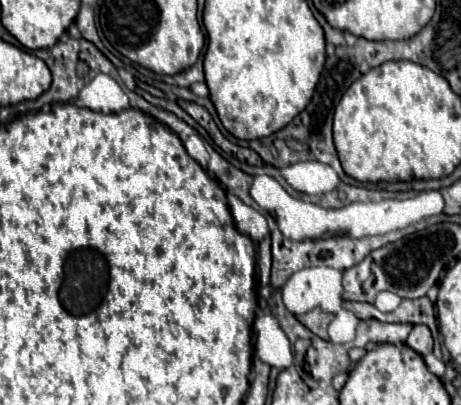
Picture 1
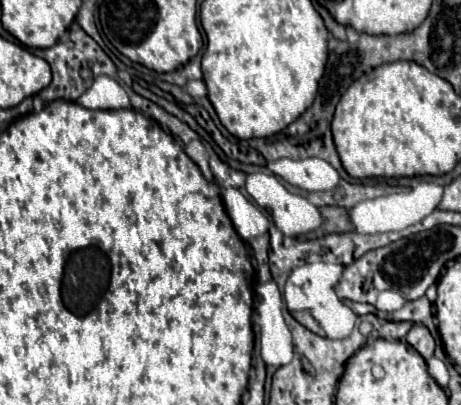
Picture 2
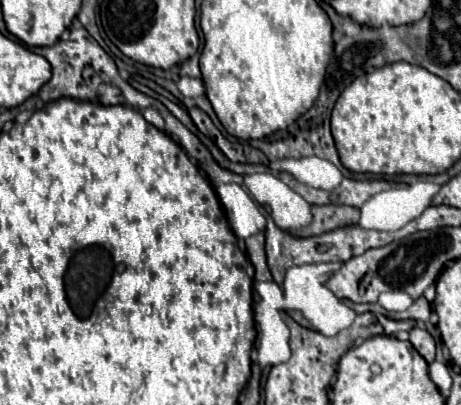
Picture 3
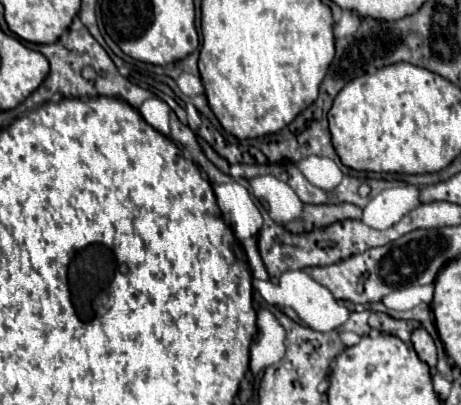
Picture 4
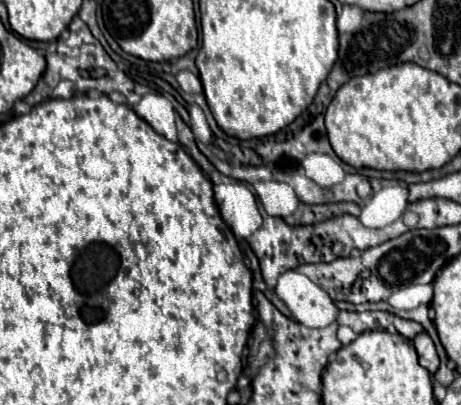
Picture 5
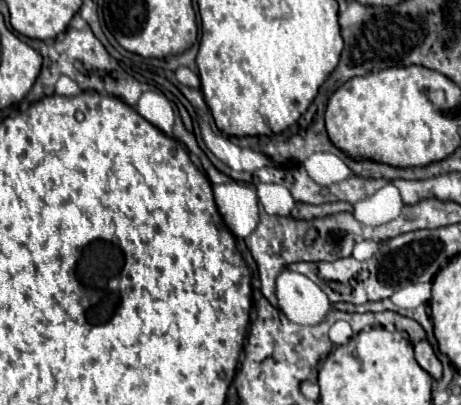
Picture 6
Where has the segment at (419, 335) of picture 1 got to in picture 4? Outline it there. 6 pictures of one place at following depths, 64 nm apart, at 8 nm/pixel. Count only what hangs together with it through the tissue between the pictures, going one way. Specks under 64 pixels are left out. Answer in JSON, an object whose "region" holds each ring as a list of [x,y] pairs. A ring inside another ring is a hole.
{"region":[[[418,328],[416,332],[412,332],[412,338],[410,338],[418,358],[422,362],[426,362],[430,368],[436,366],[436,346],[434,346],[434,340],[430,338],[430,334],[424,330],[424,328]]]}

